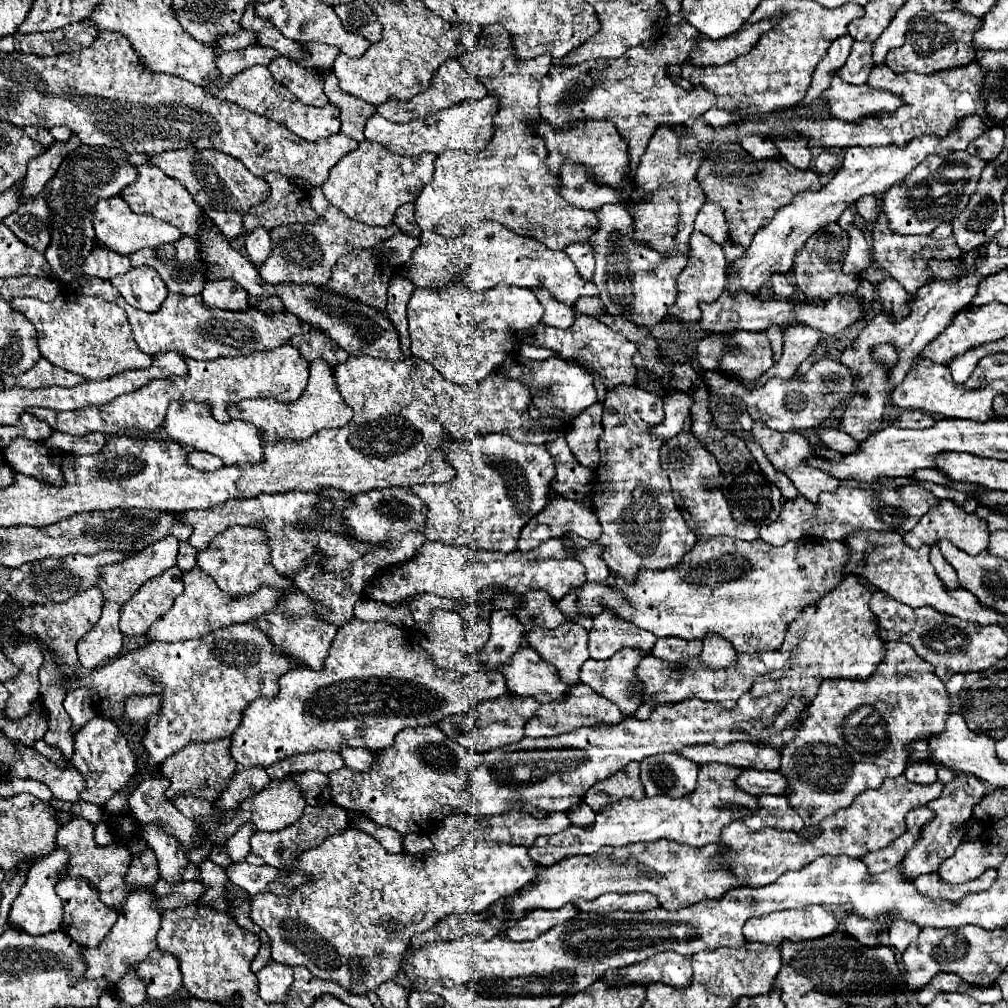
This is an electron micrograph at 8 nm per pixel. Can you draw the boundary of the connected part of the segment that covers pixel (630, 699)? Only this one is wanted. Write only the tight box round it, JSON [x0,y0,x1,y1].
[580,649,642,715]

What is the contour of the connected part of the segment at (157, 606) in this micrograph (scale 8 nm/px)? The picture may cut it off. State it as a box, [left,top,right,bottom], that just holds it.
[120,565,184,637]

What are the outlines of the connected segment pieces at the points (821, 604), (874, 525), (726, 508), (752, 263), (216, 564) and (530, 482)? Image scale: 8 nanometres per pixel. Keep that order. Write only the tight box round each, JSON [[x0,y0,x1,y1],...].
[[738,575,884,738],[760,485,940,547],[660,431,758,541],[728,115,988,295],[196,527,294,597],[412,433,556,553]]

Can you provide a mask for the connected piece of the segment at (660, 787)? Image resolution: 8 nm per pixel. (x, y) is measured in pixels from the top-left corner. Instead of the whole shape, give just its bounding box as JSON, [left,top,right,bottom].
[640,753,698,797]

